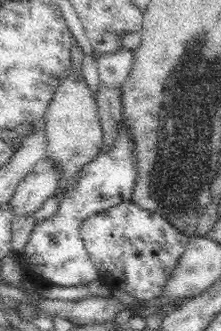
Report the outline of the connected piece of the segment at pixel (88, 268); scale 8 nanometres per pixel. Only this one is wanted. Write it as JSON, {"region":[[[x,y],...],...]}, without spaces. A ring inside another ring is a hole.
{"region":[[[121,121],[113,149],[109,153],[97,154],[93,161],[84,165],[78,183],[60,200],[57,212],[33,226],[22,253],[17,254],[16,258],[35,291],[39,292],[42,288],[53,285],[88,285],[98,279],[97,268],[90,260],[80,236],[80,224],[86,217],[130,200],[138,174],[132,147],[133,144],[126,135],[126,127]]]}

